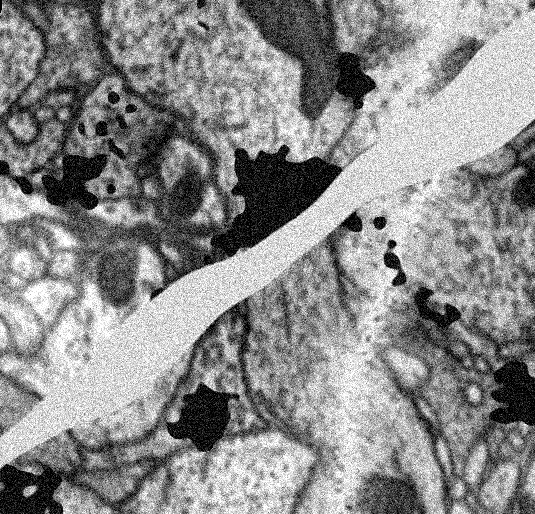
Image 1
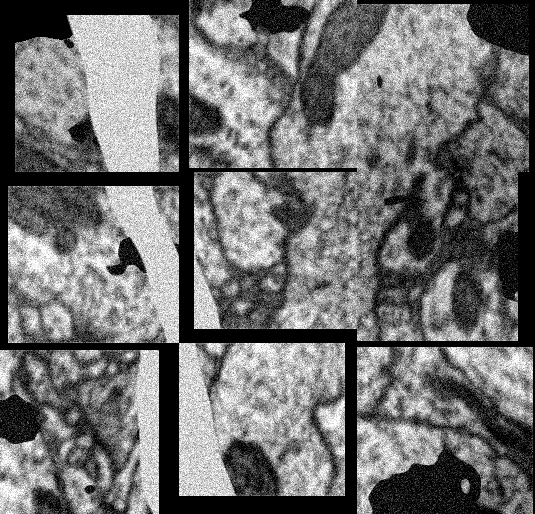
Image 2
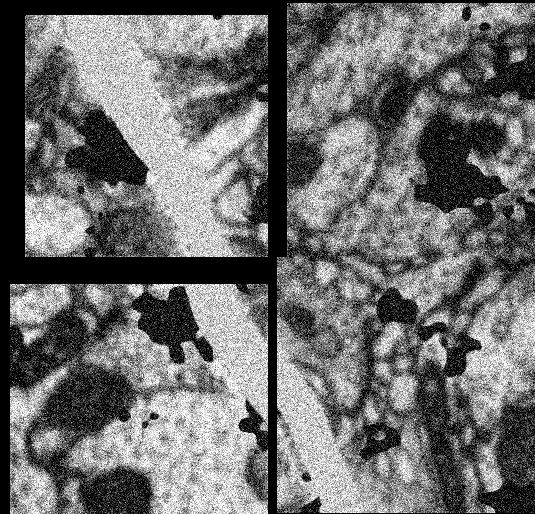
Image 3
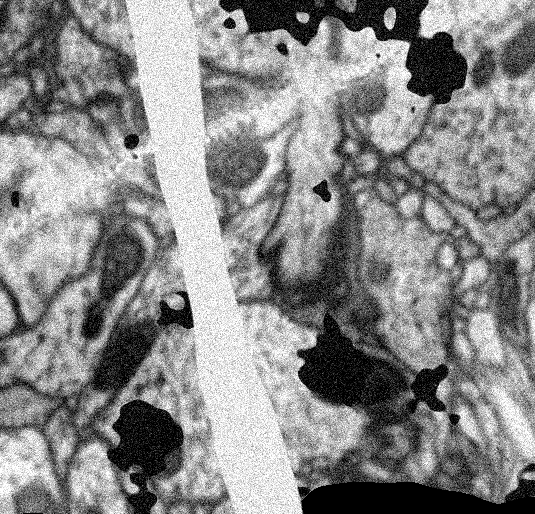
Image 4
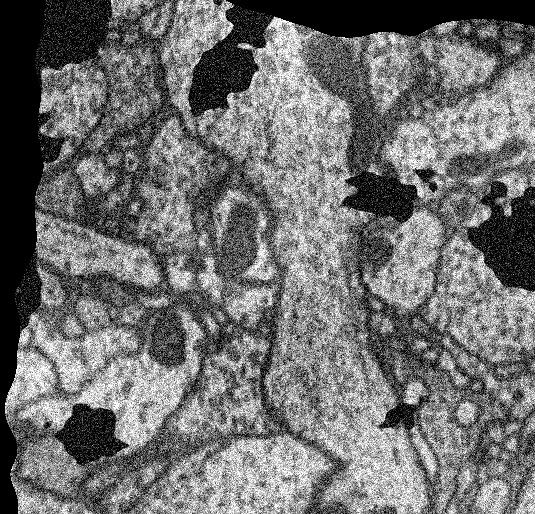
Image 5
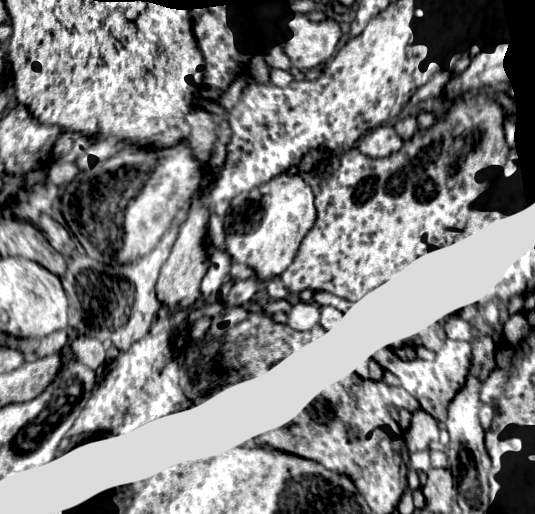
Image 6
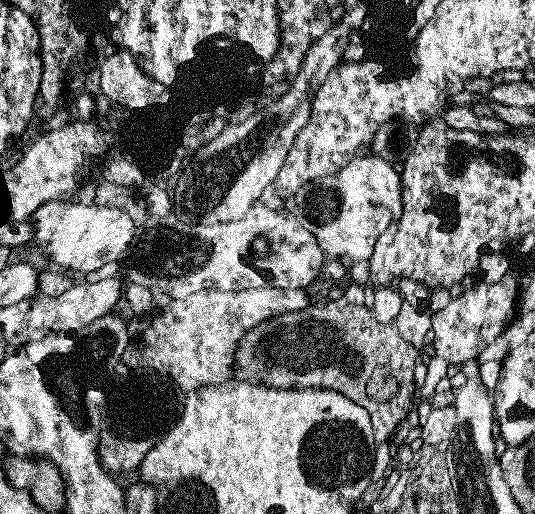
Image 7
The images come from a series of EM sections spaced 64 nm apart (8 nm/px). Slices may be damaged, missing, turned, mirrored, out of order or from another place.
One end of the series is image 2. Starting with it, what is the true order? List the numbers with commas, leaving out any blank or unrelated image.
2, 1, 5, 4, 6, 3, 7

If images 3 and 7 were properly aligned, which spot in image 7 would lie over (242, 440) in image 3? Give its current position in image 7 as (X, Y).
(288, 436)

